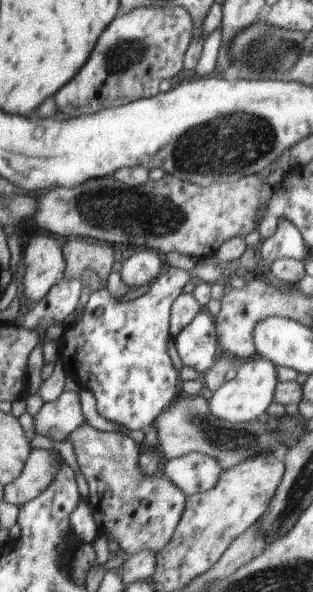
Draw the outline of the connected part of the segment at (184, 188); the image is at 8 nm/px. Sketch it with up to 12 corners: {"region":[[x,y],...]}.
{"region":[[256,175],[53,187],[34,221],[165,255],[208,258],[259,228]]}

